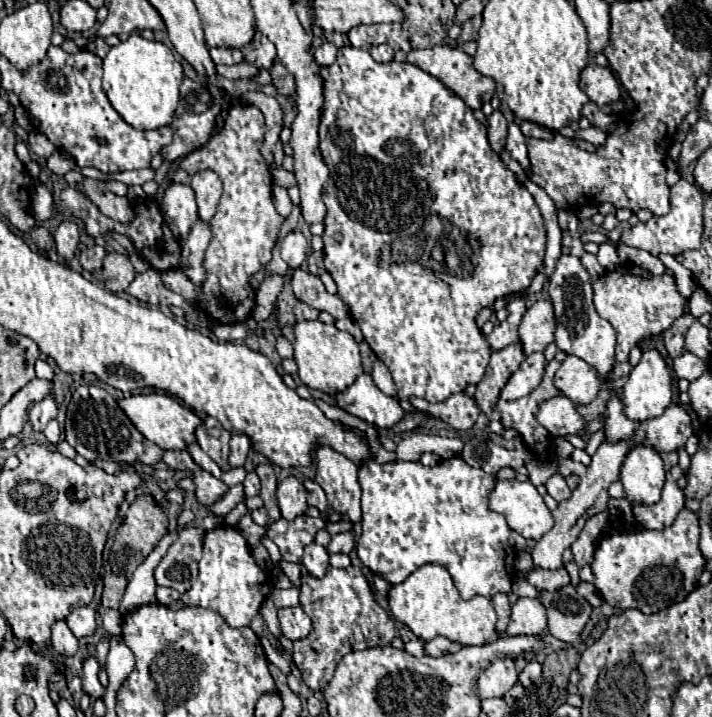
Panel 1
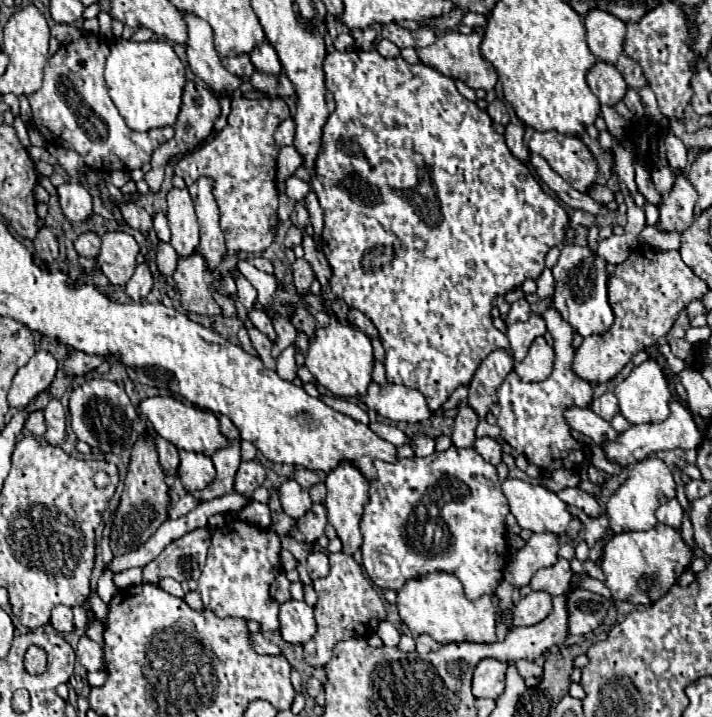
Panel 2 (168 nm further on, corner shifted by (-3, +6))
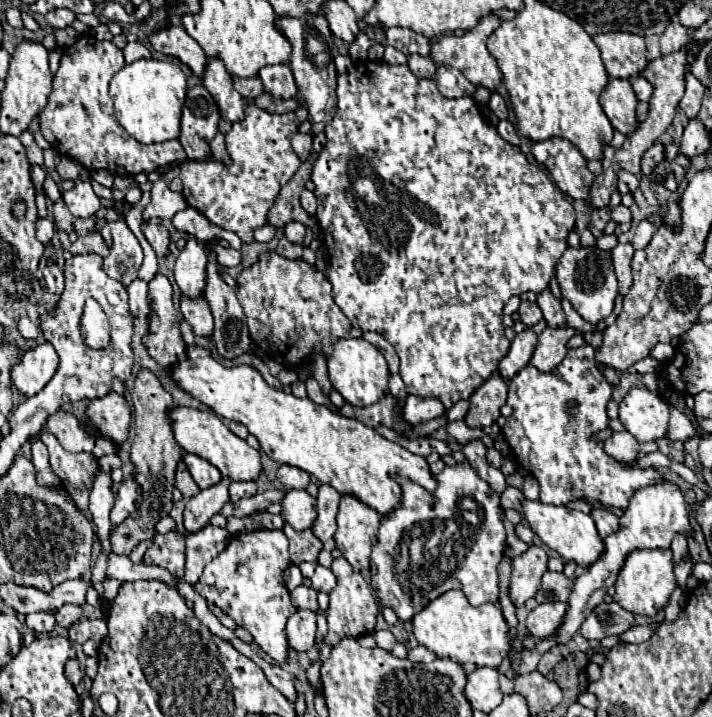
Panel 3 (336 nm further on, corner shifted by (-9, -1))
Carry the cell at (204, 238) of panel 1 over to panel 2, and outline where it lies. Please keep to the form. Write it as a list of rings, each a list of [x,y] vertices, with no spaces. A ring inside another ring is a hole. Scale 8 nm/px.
[[[201,254],[181,258],[173,274],[173,280],[179,290],[179,302],[187,312],[203,316],[221,314],[221,308],[215,304],[211,294],[213,272],[207,270],[207,264]]]

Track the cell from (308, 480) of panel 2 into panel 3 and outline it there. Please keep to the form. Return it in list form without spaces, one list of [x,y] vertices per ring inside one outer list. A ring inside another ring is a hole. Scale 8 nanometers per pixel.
[[[281,465],[277,469],[277,479],[287,487],[287,489],[305,489],[309,485],[309,473],[297,467]]]

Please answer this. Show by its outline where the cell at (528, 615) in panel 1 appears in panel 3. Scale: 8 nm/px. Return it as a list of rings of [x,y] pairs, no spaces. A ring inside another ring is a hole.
[[[559,601],[537,605],[525,621],[527,631],[535,637],[553,635],[557,631],[557,625],[561,625],[561,617],[565,617],[565,609],[567,609],[567,603],[559,603]]]

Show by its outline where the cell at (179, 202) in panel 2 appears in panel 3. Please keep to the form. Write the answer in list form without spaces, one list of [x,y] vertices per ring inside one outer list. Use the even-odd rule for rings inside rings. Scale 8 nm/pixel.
[[[193,235],[187,237],[187,245],[179,251],[175,283],[181,293],[189,293],[189,297],[193,297],[193,293],[203,293],[205,289],[205,251]]]

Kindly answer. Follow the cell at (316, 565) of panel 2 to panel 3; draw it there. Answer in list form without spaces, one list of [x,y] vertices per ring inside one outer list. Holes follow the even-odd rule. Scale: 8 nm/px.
[[[323,565],[315,567],[315,575],[311,577],[311,581],[313,581],[313,589],[323,591],[323,593],[329,593],[333,589],[333,585],[337,583],[333,571],[329,567],[323,567]]]

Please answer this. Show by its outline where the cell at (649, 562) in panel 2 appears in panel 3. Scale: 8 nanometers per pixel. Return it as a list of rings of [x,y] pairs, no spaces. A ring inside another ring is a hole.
[[[637,549],[637,551],[629,553],[629,557],[625,559],[625,565],[621,567],[619,577],[615,581],[617,593],[613,595],[613,601],[631,613],[653,617],[661,607],[667,605],[671,593],[677,587],[673,567],[675,565],[673,565],[671,549]]]

